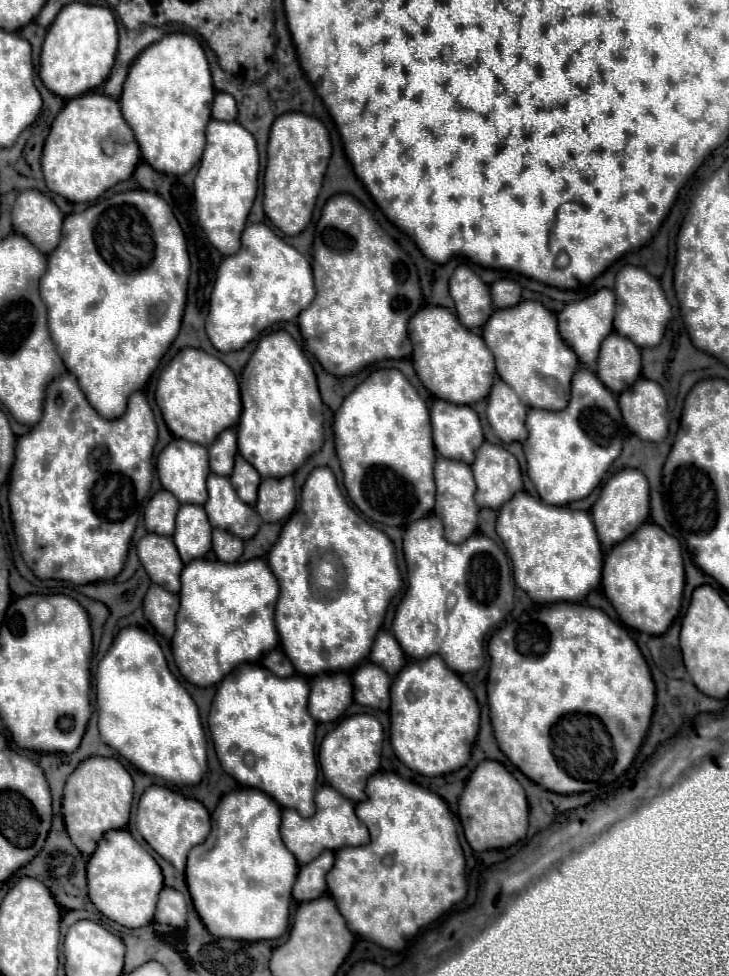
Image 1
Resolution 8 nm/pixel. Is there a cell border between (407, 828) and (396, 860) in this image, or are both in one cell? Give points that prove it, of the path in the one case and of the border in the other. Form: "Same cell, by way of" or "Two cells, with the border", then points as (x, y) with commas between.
Same cell, by way of (403, 845)

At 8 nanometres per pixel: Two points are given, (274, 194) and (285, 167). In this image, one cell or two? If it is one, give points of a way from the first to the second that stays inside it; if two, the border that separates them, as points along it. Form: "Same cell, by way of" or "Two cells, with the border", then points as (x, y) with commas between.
Same cell, by way of (271, 182)

